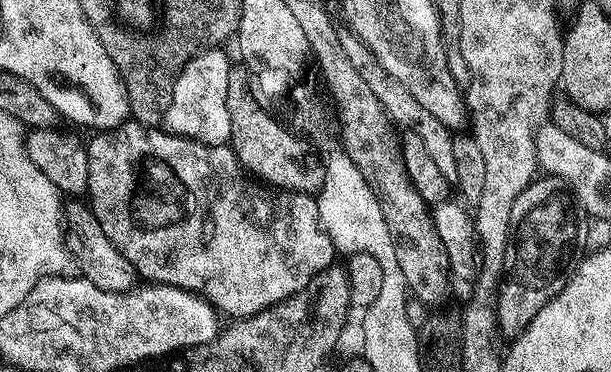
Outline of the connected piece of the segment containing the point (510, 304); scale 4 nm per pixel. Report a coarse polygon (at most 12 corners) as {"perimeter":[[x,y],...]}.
{"perimeter":[[561,178],[509,218],[498,331],[520,336],[584,255],[588,217]]}

